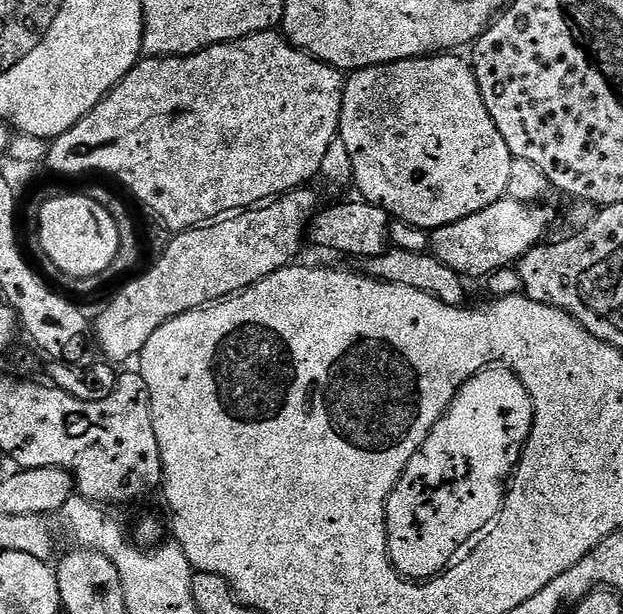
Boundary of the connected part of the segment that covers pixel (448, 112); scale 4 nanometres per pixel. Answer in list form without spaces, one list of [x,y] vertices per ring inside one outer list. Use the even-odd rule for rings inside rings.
[[[441,52],[423,58],[407,58],[385,66],[371,66],[365,70],[349,73],[344,83],[338,137],[346,144],[346,152],[350,152],[350,160],[353,161],[352,181],[355,188],[360,189],[359,197],[382,208],[397,222],[414,224],[429,232],[446,224],[454,224],[466,216],[474,216],[474,212],[482,212],[482,208],[490,208],[490,204],[499,202],[505,197],[510,184],[510,164],[514,160],[510,148],[506,148],[506,140],[502,140],[502,132],[498,132],[490,112],[486,112],[486,100],[482,100],[482,92],[478,92],[478,80],[474,76],[471,65],[465,59],[463,62],[456,57],[460,56],[452,52]]]

